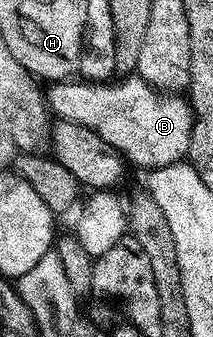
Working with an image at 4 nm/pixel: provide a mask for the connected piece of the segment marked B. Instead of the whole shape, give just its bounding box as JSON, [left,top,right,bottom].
[45,75,195,171]

